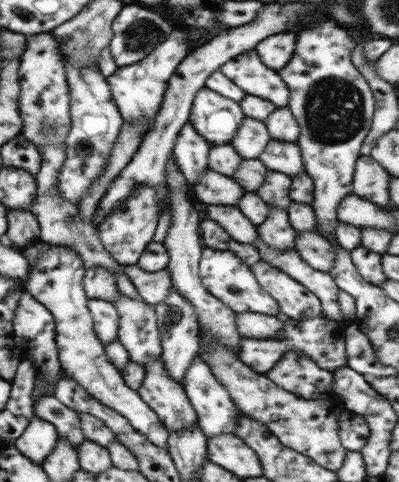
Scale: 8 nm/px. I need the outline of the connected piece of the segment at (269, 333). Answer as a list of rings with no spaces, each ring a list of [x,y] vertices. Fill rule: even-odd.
[[[241,312],[237,313],[236,317],[237,331],[241,333],[242,338],[267,339],[281,337],[283,322],[276,315]]]

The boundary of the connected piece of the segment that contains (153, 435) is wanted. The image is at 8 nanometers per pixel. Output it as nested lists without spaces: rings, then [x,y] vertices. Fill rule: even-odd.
[[[49,244],[49,247],[39,256],[33,267],[34,272],[30,274],[28,286],[25,286],[25,293],[30,293],[38,302],[41,302],[55,318],[55,343],[61,370],[73,378],[78,386],[85,388],[90,396],[122,414],[130,425],[147,436],[158,448],[165,448],[168,451],[167,440],[170,430],[158,419],[157,413],[141,399],[140,394],[125,383],[122,372],[117,365],[109,360],[105,345],[102,344],[102,340],[97,336],[96,329],[93,327],[92,310],[88,307],[90,298],[85,292],[84,286],[86,269],[82,256],[72,247]]]

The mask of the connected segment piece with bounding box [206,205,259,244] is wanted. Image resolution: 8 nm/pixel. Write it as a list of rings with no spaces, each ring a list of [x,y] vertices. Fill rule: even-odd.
[[[208,205],[206,212],[208,219],[214,220],[222,228],[225,228],[226,232],[234,237],[234,240],[253,244],[254,239],[259,236],[257,226],[251,224],[237,206]]]

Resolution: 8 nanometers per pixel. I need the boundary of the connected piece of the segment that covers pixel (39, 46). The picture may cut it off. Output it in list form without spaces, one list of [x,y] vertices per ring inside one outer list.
[[[52,32],[28,36],[28,46],[22,55],[19,72],[21,79],[19,110],[23,120],[23,130],[20,134],[39,150],[50,144],[64,144],[71,125],[68,94],[70,88],[59,49],[59,40]]]

